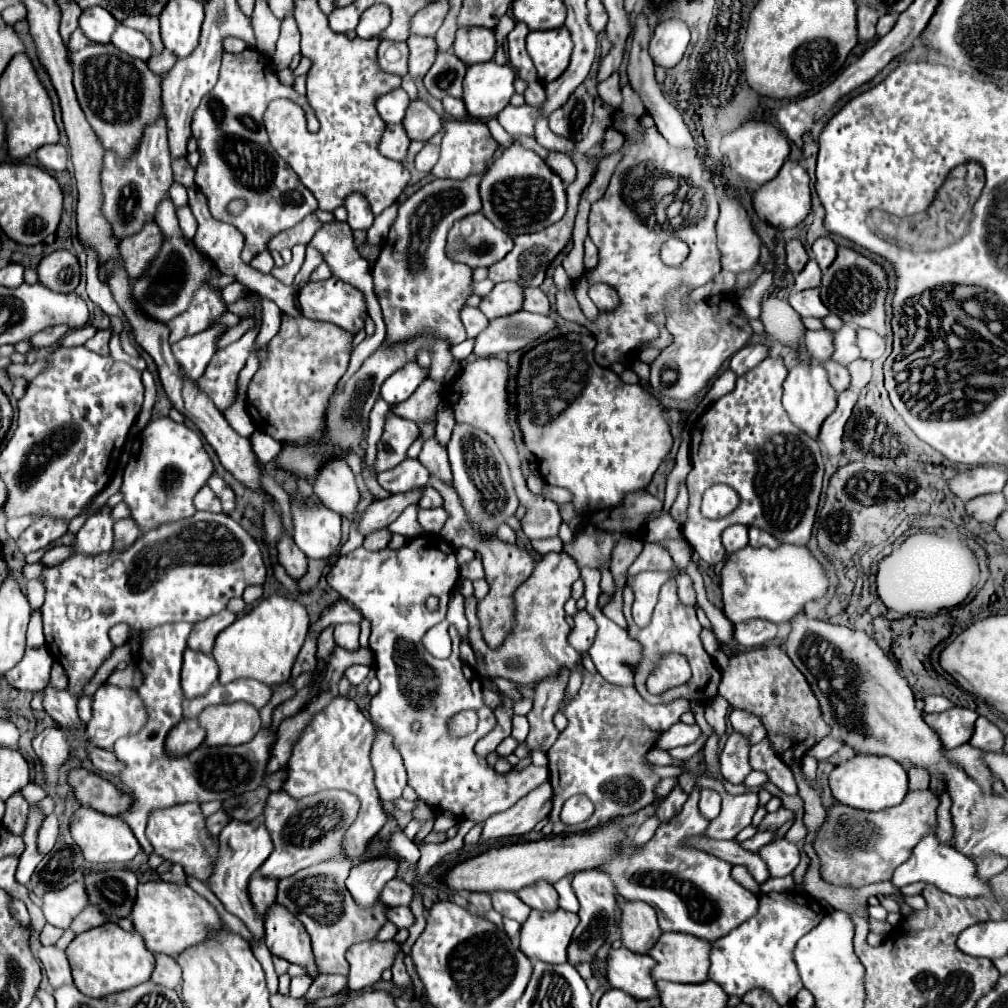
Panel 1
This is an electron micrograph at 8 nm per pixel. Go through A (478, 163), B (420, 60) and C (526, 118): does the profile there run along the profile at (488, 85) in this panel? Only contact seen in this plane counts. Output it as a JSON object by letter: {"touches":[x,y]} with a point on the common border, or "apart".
{"A":{"touches":[476,119]},"B":"apart","C":{"touches":[502,110]}}

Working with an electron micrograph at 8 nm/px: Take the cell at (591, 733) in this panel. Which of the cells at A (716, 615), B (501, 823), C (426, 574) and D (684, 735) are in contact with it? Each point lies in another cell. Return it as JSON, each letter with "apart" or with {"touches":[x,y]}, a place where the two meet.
{"A":"apart","B":{"touches":[552,797]},"C":{"touches":[548,773]},"D":{"touches":[665,732]}}

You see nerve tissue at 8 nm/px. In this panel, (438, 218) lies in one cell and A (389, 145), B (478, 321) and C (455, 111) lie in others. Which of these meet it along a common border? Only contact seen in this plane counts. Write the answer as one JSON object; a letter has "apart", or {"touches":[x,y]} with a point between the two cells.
{"A":"apart","B":{"touches":[462,321]},"C":"apart"}

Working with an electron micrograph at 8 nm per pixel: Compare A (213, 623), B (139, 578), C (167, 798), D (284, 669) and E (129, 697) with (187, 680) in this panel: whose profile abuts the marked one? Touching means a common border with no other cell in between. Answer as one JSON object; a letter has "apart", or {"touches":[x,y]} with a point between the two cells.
{"A":{"touches":[199,650]},"B":"apart","C":{"touches":[180,674]},"D":{"touches":[217,665]},"E":"apart"}

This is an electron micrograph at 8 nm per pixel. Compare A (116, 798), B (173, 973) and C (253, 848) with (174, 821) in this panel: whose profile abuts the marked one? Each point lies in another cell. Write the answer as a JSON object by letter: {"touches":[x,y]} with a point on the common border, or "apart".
{"A":"apart","B":"apart","C":{"touches":[215,862]}}

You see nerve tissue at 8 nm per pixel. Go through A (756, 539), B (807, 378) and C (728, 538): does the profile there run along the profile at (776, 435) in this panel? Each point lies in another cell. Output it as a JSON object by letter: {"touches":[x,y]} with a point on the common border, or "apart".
{"A":{"touches":[767,531]},"B":{"touches":[788,415]},"C":{"touches":[724,530]}}

